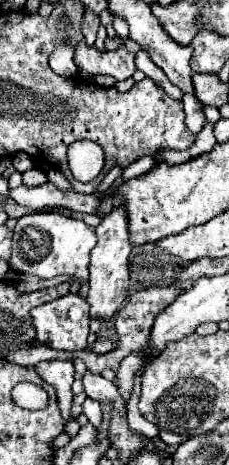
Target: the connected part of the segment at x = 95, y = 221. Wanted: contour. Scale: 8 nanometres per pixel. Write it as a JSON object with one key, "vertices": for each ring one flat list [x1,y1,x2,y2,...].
{"vertices":[[56,208,54,209,55,212,63,213,63,215,67,215,68,217,73,217,75,219,79,219,87,223,89,226,96,227,100,222,100,217,97,214,87,214,87,213,79,213,70,211,68,209]]}

